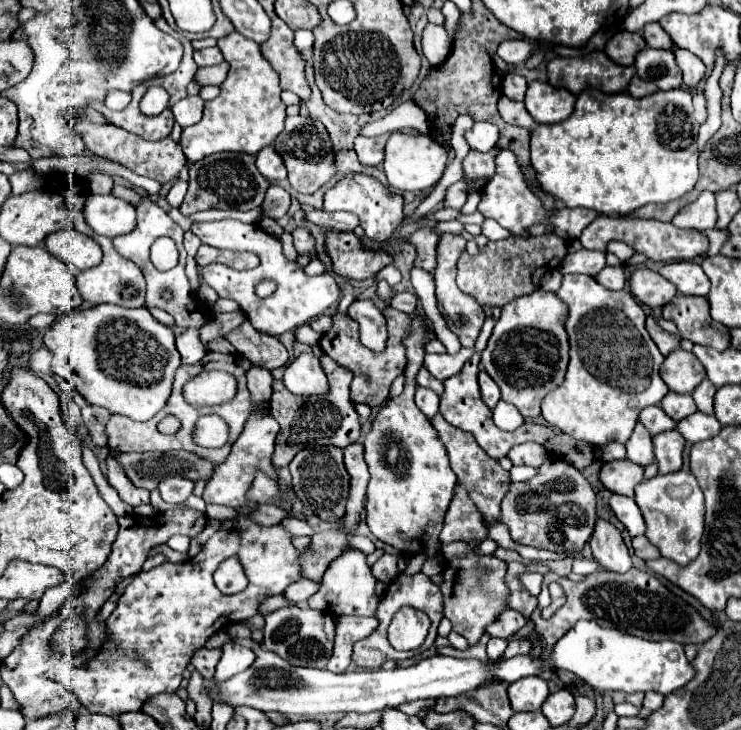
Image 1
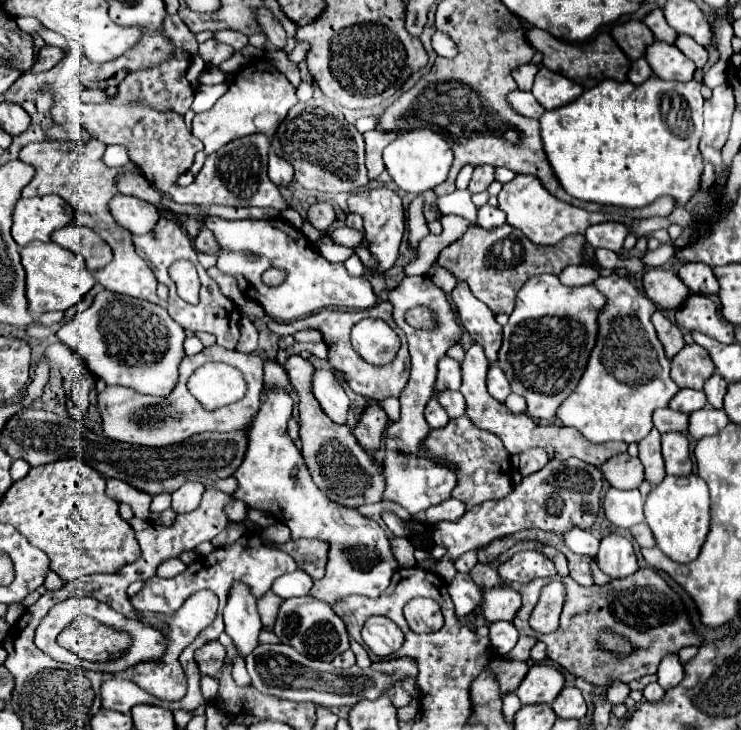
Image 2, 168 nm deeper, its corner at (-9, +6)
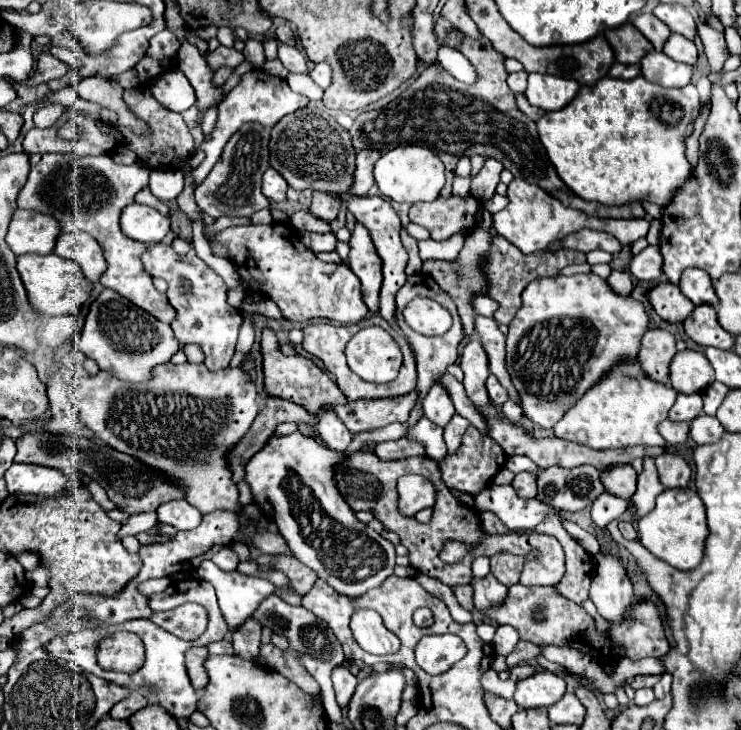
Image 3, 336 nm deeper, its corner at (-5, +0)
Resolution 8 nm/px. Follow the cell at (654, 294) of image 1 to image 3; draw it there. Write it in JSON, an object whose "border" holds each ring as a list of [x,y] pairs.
{"border":[[[670,282],[654,286],[654,288],[648,292],[648,300],[650,300],[650,304],[654,306],[656,314],[658,314],[662,320],[670,322],[670,324],[680,324],[680,322],[684,322],[684,320],[692,314],[692,310],[696,308],[694,302],[690,302],[690,300],[680,292],[680,288],[674,286],[674,284],[670,284]]]}

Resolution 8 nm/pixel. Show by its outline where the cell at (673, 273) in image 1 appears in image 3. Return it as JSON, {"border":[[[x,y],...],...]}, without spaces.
{"border":[[[688,268],[682,272],[680,290],[686,298],[690,298],[696,306],[698,304],[712,304],[718,306],[718,296],[714,294],[714,286],[710,276],[704,270]]]}

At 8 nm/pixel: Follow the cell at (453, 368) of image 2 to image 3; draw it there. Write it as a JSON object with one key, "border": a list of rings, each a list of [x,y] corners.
{"border":[[[434,384],[430,388],[426,398],[422,400],[422,410],[424,416],[440,428],[446,428],[446,422],[450,422],[450,418],[454,416],[454,404],[450,402],[450,396],[446,394],[446,390],[442,390],[440,384]]]}

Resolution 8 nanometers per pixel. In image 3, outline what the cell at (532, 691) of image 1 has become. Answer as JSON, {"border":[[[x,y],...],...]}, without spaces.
{"border":[[[536,672],[530,678],[524,678],[516,684],[514,702],[520,708],[540,708],[552,706],[566,692],[566,682],[562,676],[550,672]]]}

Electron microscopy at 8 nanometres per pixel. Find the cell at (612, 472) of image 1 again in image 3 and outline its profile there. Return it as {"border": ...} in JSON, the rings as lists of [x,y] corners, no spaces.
{"border":[[[618,464],[610,466],[600,474],[600,480],[612,496],[618,496],[622,500],[630,500],[636,492],[636,472],[630,464]]]}

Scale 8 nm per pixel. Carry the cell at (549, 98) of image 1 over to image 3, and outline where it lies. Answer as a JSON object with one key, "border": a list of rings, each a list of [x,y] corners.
{"border":[[[528,74],[526,98],[532,106],[546,112],[564,108],[580,90],[580,84],[570,78],[558,78],[550,74]]]}

